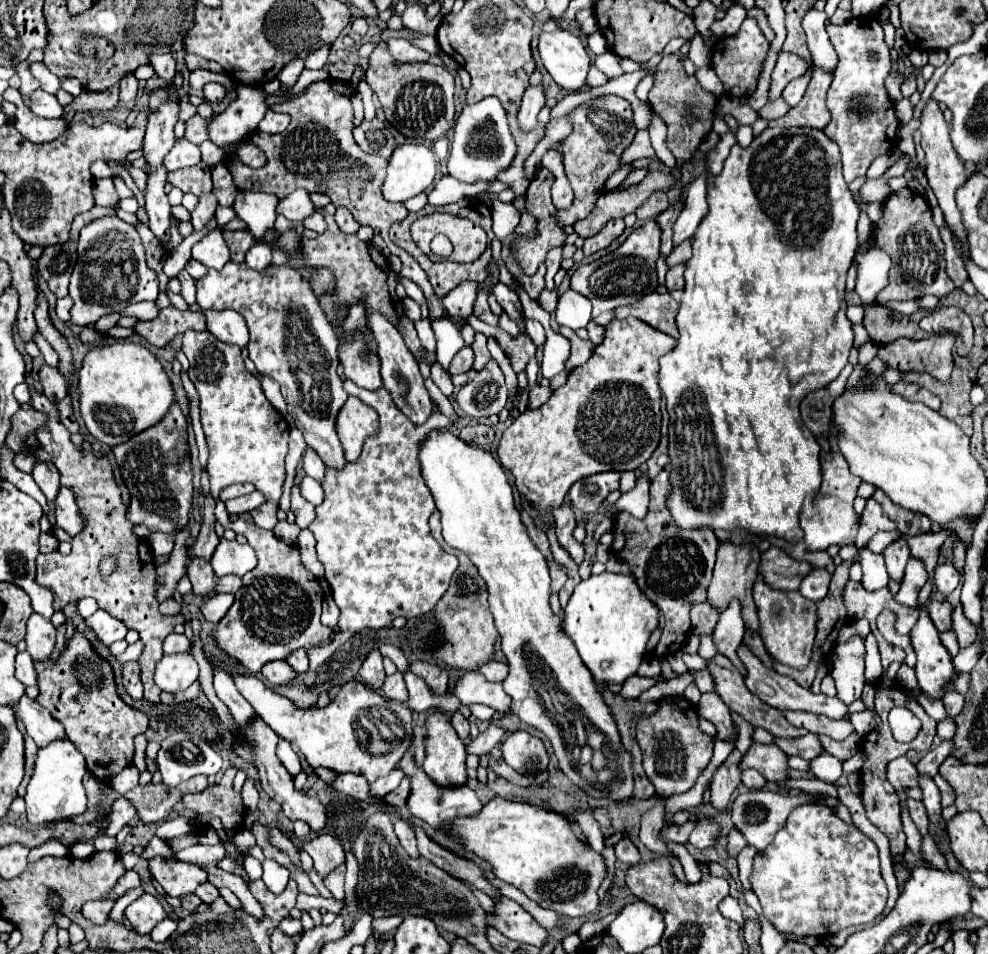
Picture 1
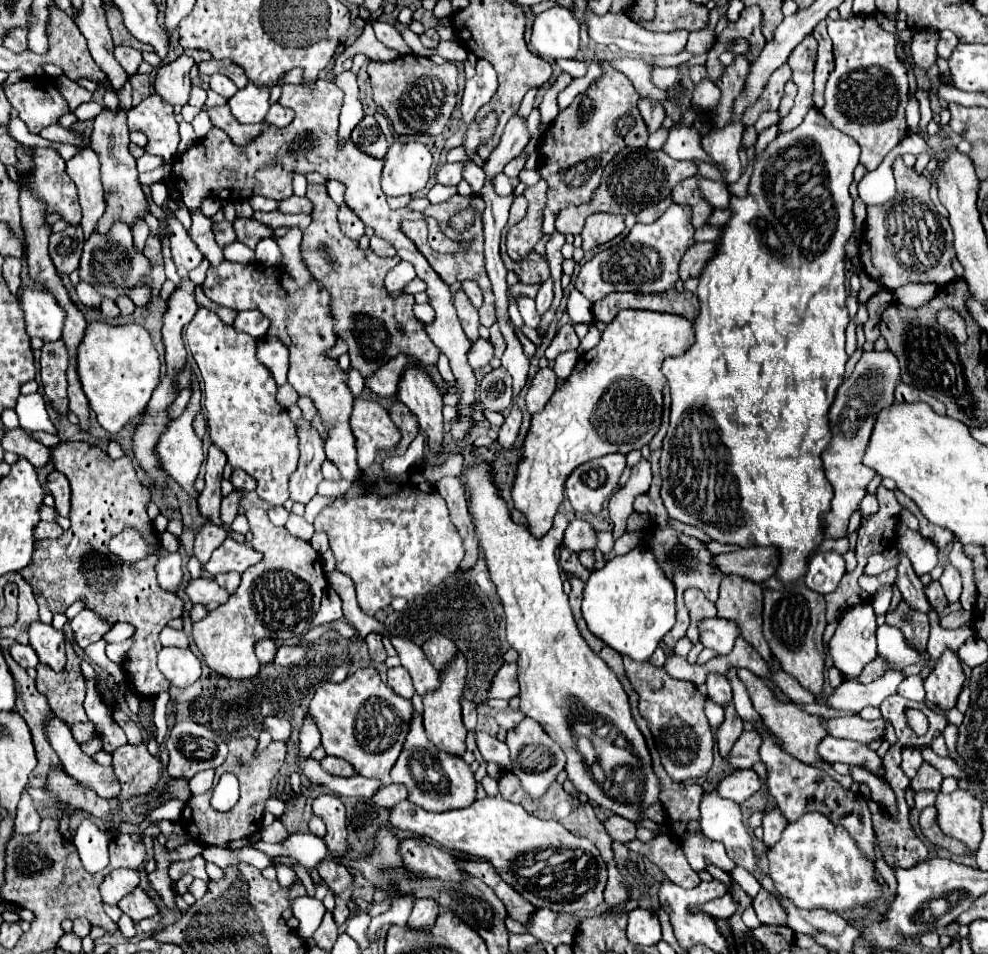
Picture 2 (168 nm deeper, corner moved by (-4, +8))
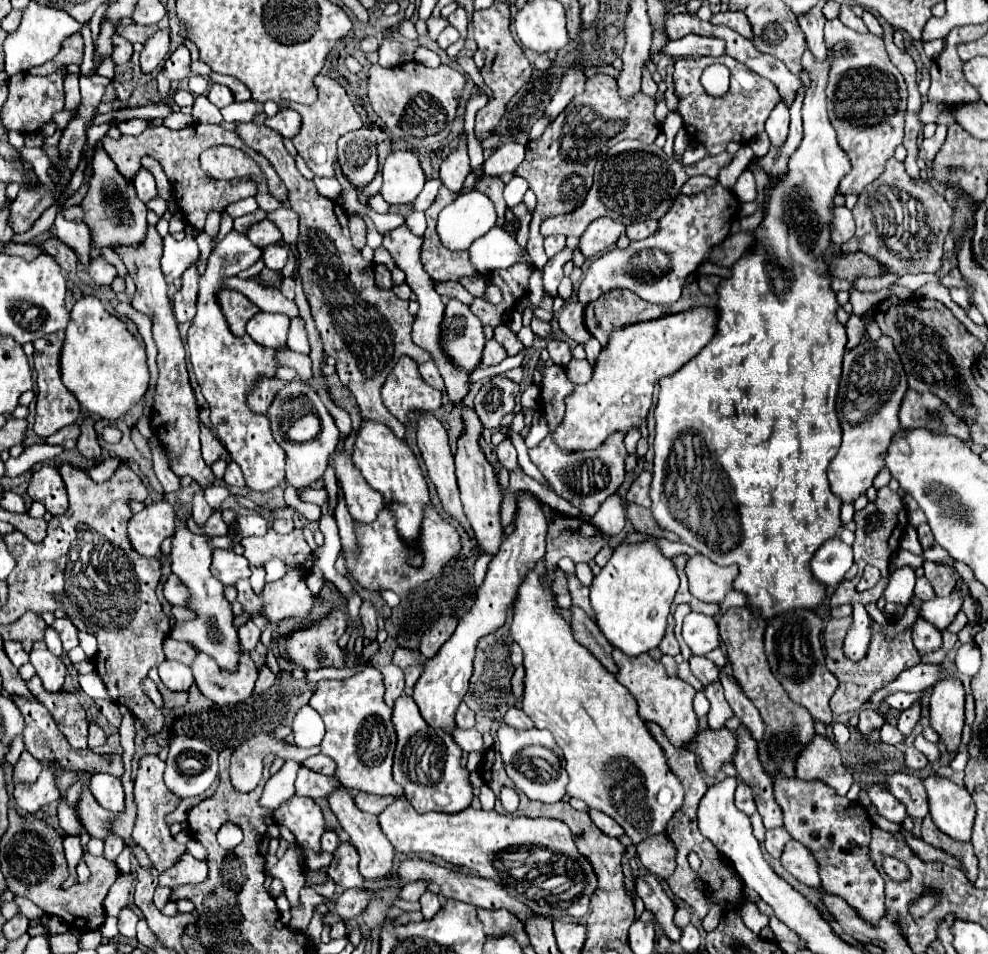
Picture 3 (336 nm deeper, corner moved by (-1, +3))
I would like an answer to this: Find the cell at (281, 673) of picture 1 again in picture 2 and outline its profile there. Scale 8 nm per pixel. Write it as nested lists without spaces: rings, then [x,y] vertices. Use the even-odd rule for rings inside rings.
[[[261,639],[255,645],[255,653],[257,653],[261,663],[271,663],[273,657],[275,657],[275,651],[277,651],[277,647],[275,647],[275,643],[271,639]]]

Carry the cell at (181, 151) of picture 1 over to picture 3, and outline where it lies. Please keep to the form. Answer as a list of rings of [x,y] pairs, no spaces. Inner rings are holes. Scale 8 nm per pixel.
[[[140,166],[140,170],[136,172],[136,176],[134,176],[134,188],[136,188],[136,192],[140,194],[140,198],[148,198],[146,194],[154,194],[156,192],[156,182],[154,182],[154,176],[152,176],[152,172],[148,170],[148,168],[144,168],[144,166]]]

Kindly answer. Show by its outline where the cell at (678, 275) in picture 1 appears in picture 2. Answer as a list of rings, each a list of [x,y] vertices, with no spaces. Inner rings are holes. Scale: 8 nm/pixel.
[[[717,241],[695,243],[691,249],[687,249],[687,253],[681,259],[681,267],[679,267],[681,279],[687,281],[689,277],[699,277],[701,269],[705,267],[705,261],[709,261],[713,253],[717,253]]]

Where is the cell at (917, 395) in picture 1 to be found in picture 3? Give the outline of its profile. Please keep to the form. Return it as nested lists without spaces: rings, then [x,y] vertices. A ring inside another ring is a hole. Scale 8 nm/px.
[[[908,390],[900,406],[900,424],[904,428],[926,426],[944,434],[952,434],[960,440],[968,440],[966,424],[950,414],[948,406],[938,402],[934,394],[918,394],[914,390]]]

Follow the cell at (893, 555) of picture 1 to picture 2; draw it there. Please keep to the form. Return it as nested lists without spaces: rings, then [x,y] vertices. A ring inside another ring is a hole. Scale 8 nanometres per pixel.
[[[899,553],[899,559],[901,559],[901,563],[897,567],[895,585],[901,591],[903,601],[907,601],[909,607],[919,611],[919,613],[929,613],[931,605],[929,605],[929,601],[927,601],[927,597],[923,593],[923,583],[919,581],[917,573],[913,573],[913,567],[909,565],[909,559],[903,553]]]

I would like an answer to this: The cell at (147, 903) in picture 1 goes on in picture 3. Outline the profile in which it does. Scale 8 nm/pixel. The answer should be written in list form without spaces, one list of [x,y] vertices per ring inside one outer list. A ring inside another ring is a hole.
[[[124,906],[118,914],[118,930],[120,934],[124,934],[126,938],[134,938],[136,936],[136,922],[138,916],[132,912],[130,906]]]

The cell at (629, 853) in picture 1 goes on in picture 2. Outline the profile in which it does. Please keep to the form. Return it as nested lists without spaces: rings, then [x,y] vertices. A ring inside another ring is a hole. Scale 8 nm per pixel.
[[[611,815],[603,825],[605,825],[609,837],[615,839],[615,841],[629,843],[629,841],[635,839],[635,825],[631,821],[619,817],[619,815]]]

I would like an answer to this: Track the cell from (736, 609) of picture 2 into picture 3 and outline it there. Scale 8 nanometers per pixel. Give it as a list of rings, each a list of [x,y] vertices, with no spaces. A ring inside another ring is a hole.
[[[744,606],[744,608],[728,608],[720,618],[718,618],[718,630],[720,636],[728,648],[728,658],[732,662],[734,678],[738,680],[742,692],[754,702],[754,706],[760,710],[762,720],[766,724],[764,740],[758,744],[758,754],[762,760],[764,770],[774,776],[776,772],[782,772],[784,776],[794,776],[794,758],[798,750],[810,742],[810,736],[814,736],[814,722],[810,712],[792,702],[784,690],[784,686],[774,678],[770,672],[766,654],[764,654],[764,628],[766,622],[760,620],[756,628],[750,626],[750,620],[754,618],[754,612]]]

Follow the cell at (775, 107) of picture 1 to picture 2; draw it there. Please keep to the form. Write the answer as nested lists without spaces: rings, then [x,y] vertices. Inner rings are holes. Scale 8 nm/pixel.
[[[767,111],[767,113],[763,113],[763,115],[759,117],[759,121],[757,121],[753,127],[757,129],[757,133],[761,133],[763,129],[767,129],[767,127],[771,127],[771,125],[775,125],[775,123],[779,123],[779,113],[777,113],[777,111]]]

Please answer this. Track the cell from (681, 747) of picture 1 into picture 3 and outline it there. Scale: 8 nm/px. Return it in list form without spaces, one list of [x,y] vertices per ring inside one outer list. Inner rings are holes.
[[[614,650],[614,662],[618,666],[618,674],[616,680],[626,686],[630,690],[630,694],[636,698],[638,702],[638,714],[642,720],[650,720],[656,722],[664,734],[668,736],[668,740],[672,742],[672,746],[678,752],[688,750],[688,744],[696,738],[700,726],[698,726],[698,718],[692,710],[692,700],[696,690],[676,678],[668,678],[664,672],[662,662],[654,662],[648,654],[638,656],[638,658],[630,658],[628,654],[622,654],[620,650]]]

